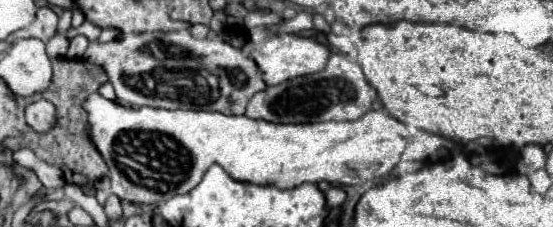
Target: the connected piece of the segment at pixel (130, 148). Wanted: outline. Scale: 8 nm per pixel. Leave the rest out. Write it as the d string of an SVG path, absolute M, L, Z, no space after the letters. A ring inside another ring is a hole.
M90 94L84 102L90 124L90 140L106 160L112 172L112 192L120 200L150 204L170 200L176 194L194 188L212 164L220 164L234 180L252 180L252 184L276 184L278 188L296 188L306 182L326 180L330 184L356 186L390 174L406 148L406 126L388 116L386 110L370 110L354 122L312 122L312 124L274 124L252 120L248 116L226 116L206 110L164 110L134 108L110 102L100 94Z

